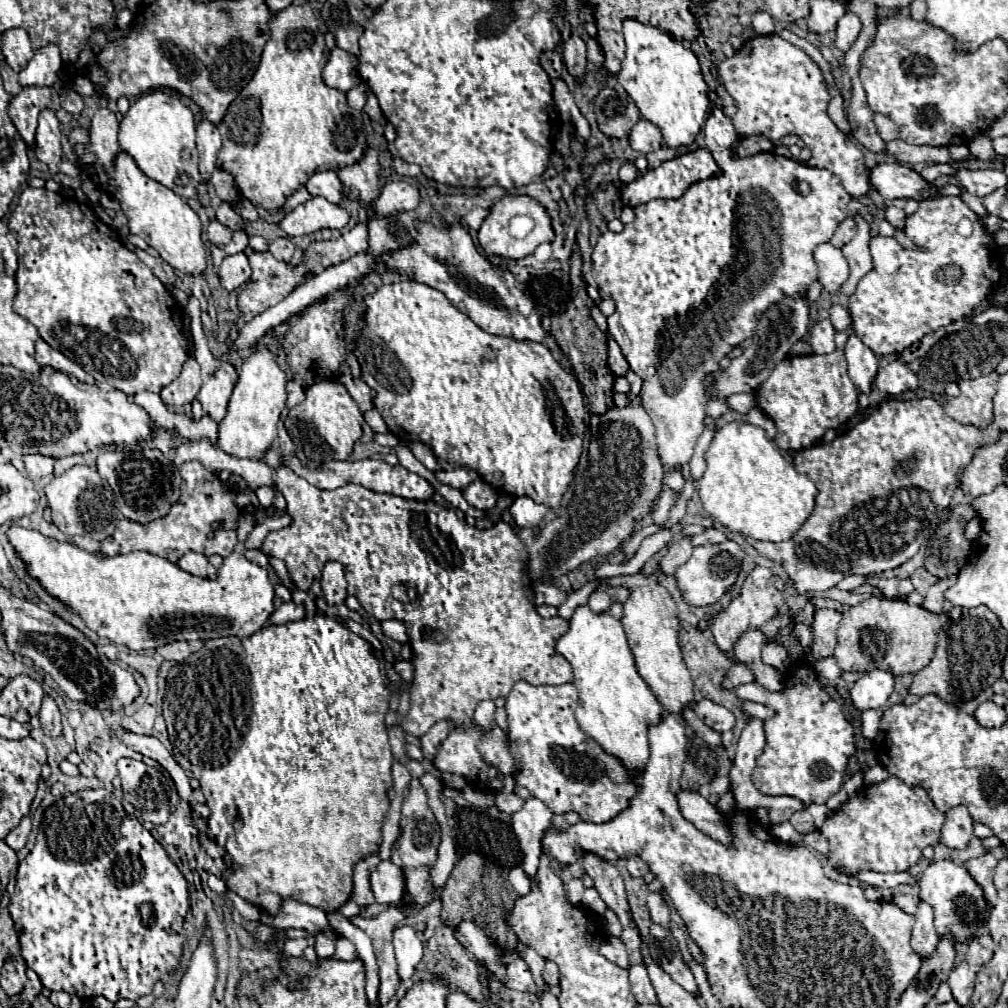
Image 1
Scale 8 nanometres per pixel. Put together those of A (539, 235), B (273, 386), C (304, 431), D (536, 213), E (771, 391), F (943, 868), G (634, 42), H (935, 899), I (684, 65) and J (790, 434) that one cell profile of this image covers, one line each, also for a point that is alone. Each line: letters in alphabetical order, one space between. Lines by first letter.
A D
B
C
E J
F H
G I

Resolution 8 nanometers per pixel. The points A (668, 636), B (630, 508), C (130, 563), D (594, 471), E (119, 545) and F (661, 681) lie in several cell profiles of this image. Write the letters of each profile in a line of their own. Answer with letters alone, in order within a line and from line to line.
A F
B D
C
E

